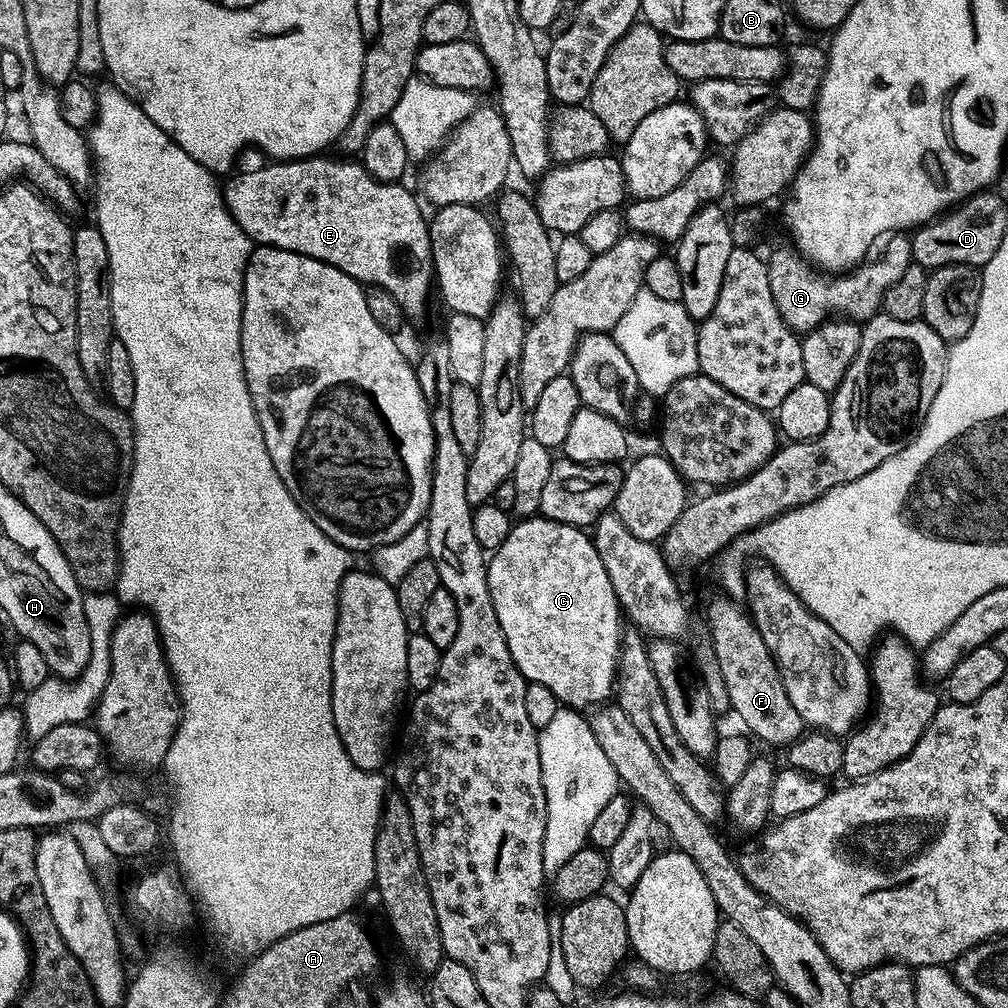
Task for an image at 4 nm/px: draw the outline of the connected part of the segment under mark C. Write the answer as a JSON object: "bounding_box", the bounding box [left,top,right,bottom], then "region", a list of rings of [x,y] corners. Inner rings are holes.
{"bounding_box":[488,514,622,710],"region":[[[539,514],[517,519],[512,525],[510,534],[506,534],[506,542],[502,542],[502,546],[498,546],[496,551],[491,553],[488,560],[488,585],[490,598],[494,602],[494,614],[498,614],[498,626],[502,626],[502,634],[506,634],[506,646],[510,646],[510,658],[514,658],[518,670],[527,683],[547,686],[554,693],[554,698],[560,700],[561,705],[572,710],[585,710],[584,708],[591,709],[593,706],[603,705],[613,695],[616,683],[616,663],[620,657],[622,609],[614,594],[610,574],[606,574],[606,566],[602,566],[602,558],[598,558],[598,550],[593,537],[585,529],[547,520],[545,516]]]}

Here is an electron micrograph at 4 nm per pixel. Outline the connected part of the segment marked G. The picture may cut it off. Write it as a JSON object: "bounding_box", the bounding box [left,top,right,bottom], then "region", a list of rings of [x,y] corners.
{"bounding_box":[766,234,914,334],"region":[[[892,234],[887,237],[888,245],[880,252],[877,260],[873,258],[865,259],[856,265],[855,268],[837,275],[835,278],[826,278],[825,273],[814,270],[795,247],[776,248],[772,253],[767,253],[766,263],[768,266],[768,277],[770,278],[770,292],[774,294],[774,304],[778,306],[778,312],[793,332],[797,334],[807,334],[813,332],[816,327],[823,324],[833,314],[843,314],[847,319],[863,322],[877,315],[881,311],[884,295],[894,282],[906,271],[906,266],[914,263],[912,258],[912,241],[907,235]]]}

